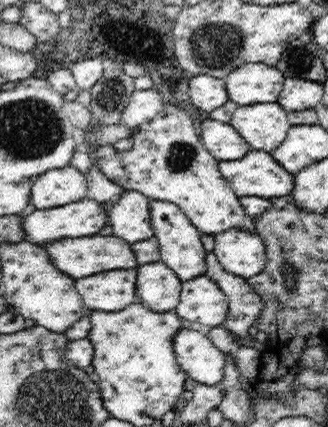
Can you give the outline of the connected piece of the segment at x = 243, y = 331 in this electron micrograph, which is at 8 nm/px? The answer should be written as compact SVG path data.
M206 252L206 268L205 275L218 283L229 303L228 315L219 326L254 341L248 336L248 328L262 314L264 301L261 296L246 284L245 278L226 272L214 252Z

